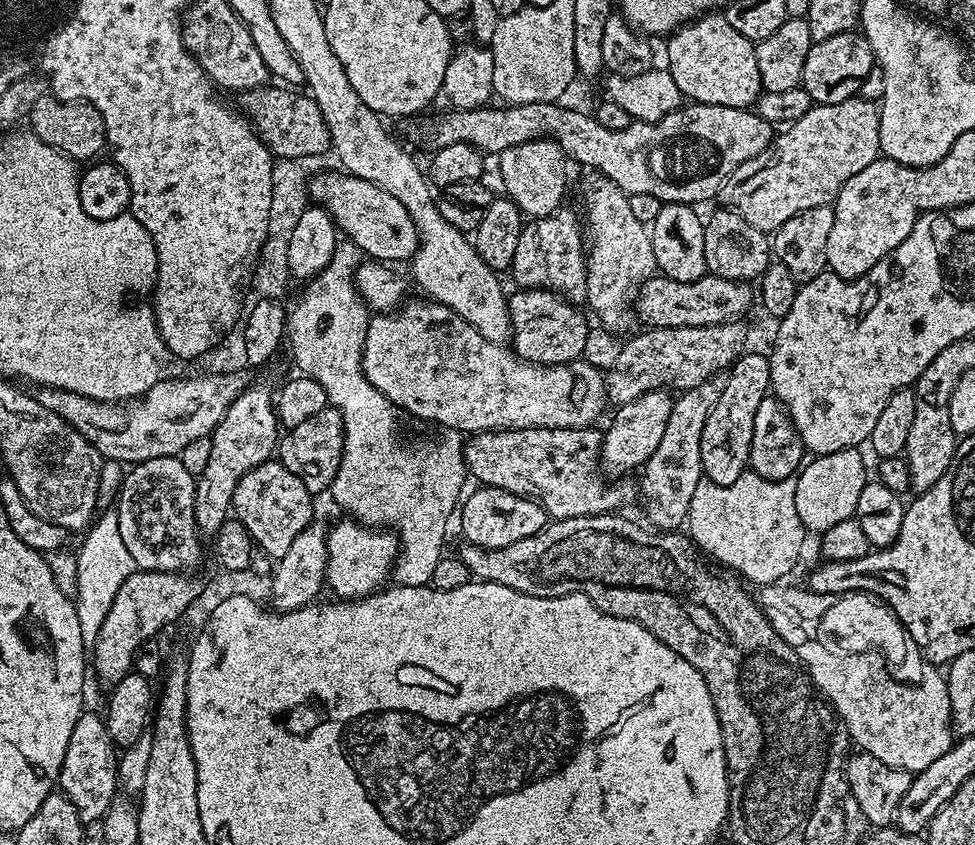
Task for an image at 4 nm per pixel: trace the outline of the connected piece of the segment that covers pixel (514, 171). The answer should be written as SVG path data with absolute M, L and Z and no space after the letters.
M544 137L520 143L500 152L496 163L502 174L505 195L519 206L523 215L533 219L548 217L563 205L568 162L555 140Z

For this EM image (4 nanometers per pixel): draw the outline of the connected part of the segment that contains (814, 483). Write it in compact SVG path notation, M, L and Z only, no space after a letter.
M847 448L809 459L801 467L797 475L797 497L794 503L809 533L823 534L830 530L830 526L838 526L838 522L855 517L858 497L866 483L864 460L860 454L855 448Z

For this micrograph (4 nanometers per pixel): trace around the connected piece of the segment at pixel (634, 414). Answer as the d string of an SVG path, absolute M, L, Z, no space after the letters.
M655 388L652 392L634 398L634 402L626 402L615 409L616 417L609 422L608 428L603 429L604 441L600 447L598 461L599 467L609 477L620 478L625 474L632 474L628 472L634 471L635 468L636 471L643 469L650 454L654 454L654 450L658 450L658 442L662 442L666 422L670 419L673 399L671 391Z

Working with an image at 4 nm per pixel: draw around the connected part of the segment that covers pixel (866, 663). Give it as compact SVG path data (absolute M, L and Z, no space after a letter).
M784 582L763 585L761 592L764 593L759 593L758 603L763 608L766 618L774 626L774 630L796 651L798 658L804 663L804 668L808 671L808 677L815 684L816 691L832 705L837 717L847 728L849 737L854 741L855 747L859 751L874 754L874 758L886 762L886 766L894 766L898 770L913 774L926 770L926 766L930 766L930 762L942 758L942 754L949 752L954 743L954 729L952 727L950 694L948 693L945 673L937 665L924 659L924 655L920 653L920 647L914 642L912 635L902 626L902 622L894 614L890 605L885 604L879 596L873 596L866 592L841 592L839 594L826 591L817 591L818 593L803 592L800 588L788 589L786 585L787 583Z

